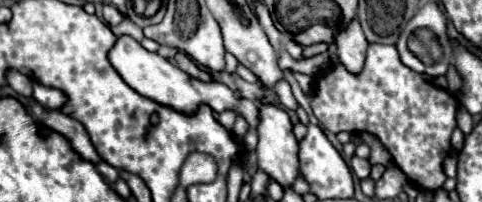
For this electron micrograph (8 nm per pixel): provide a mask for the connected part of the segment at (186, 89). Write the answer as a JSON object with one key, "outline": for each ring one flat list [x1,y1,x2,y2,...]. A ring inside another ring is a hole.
{"outline":[[119,37,115,47,109,53,109,61,111,65,117,69,117,73,123,77,123,81,135,89,137,93,141,93,143,97,163,105,163,107,171,107,173,111,179,113,187,113,193,115,197,111,197,107,207,105,211,107,215,113,221,113,225,109,233,109,235,113,243,115,247,123,251,123,251,134,243,137,247,150,255,151,258,143,257,125,259,125,259,105,255,101,237,97,227,85,217,83,217,81,201,81,197,77,187,75,185,71,181,71,177,65,169,63,167,59,163,59,159,53,151,53,147,49,143,49,133,37]]}

